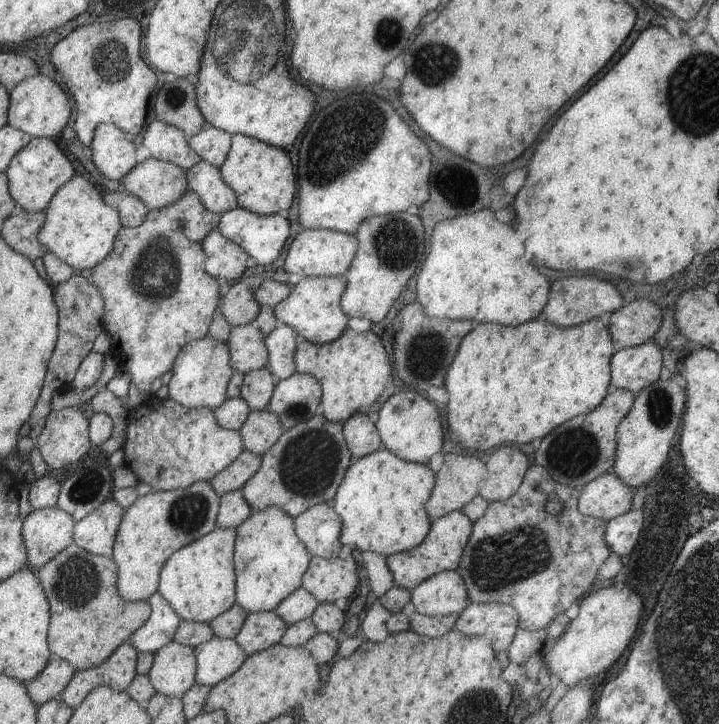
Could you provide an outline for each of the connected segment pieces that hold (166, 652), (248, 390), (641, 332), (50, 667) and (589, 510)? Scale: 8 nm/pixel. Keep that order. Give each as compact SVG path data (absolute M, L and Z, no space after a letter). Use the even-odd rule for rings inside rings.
M171 641L153 653L147 676L155 693L181 697L193 686L195 667L193 649Z
M267 366L253 369L243 375L240 397L251 411L263 411L271 398L273 387Z
M647 300L633 301L614 310L609 316L607 330L610 339L621 348L645 343L655 334L661 322L659 308Z
M52 656L35 678L23 682L28 697L37 707L48 700L59 698L74 672L74 668L66 660Z
M603 473L581 487L577 508L582 515L608 521L631 509L633 495L614 474Z

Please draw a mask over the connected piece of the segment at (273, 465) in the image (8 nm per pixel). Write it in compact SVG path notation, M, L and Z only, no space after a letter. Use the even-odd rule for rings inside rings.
M322 414L284 429L260 457L257 472L240 488L242 497L252 511L277 507L293 518L312 506L330 503L351 462L342 423L329 422Z

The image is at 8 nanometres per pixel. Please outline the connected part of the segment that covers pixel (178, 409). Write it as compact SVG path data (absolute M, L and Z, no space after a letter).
M149 394L135 410L149 410L149 414L126 420L123 463L153 491L184 489L197 481L207 482L244 449L239 431L221 428L210 408L190 409L169 396L159 400Z

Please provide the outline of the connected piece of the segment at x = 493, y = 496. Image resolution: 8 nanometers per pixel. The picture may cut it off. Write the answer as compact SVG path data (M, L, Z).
M500 445L485 460L486 476L477 485L477 495L489 503L509 498L519 488L528 462L515 445Z

